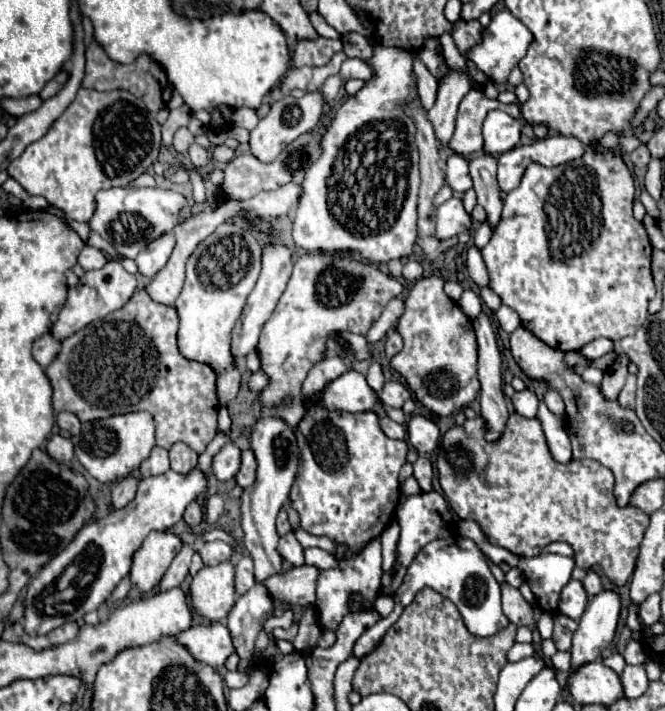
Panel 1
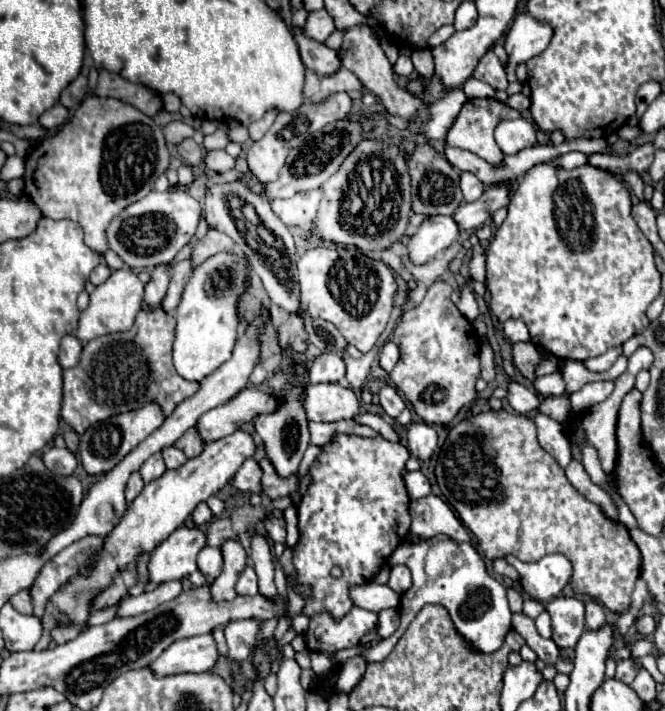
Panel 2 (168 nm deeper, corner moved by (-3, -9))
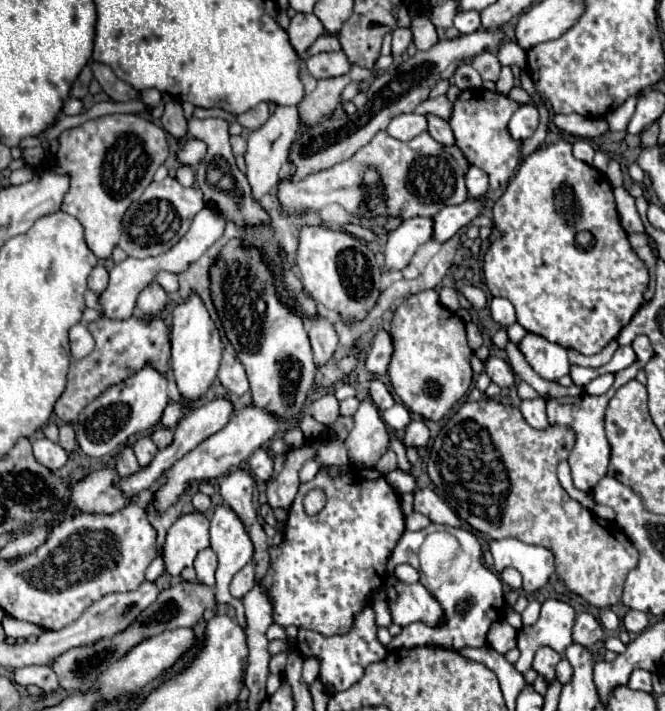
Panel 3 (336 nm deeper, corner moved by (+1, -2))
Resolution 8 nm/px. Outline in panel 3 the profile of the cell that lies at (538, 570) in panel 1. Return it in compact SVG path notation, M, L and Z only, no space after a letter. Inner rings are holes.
M500 539L490 541L490 553L494 557L494 571L498 575L508 567L522 573L526 593L542 589L554 573L554 555L538 545L526 545L518 539Z

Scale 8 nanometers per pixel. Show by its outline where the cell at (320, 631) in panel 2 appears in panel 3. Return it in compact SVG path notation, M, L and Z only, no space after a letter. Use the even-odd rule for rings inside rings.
M366 607L356 615L352 631L346 635L324 637L320 633L300 629L298 631L298 651L302 653L302 657L316 657L320 661L318 677L320 677L326 693L334 695L338 691L346 691L348 687L352 687L356 683L356 679L360 679L360 675L364 675L364 667L368 667L368 663L378 663L380 659L384 659L384 655L388 651L378 641L376 633L378 633L378 625L374 621L374 611L372 611L372 607Z

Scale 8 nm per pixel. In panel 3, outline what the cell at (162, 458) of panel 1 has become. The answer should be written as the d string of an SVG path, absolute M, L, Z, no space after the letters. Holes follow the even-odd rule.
M148 435L136 437L134 443L132 443L132 447L134 447L134 453L136 453L136 459L138 459L140 467L146 467L154 459L154 455L158 451L158 447L152 443L152 439Z

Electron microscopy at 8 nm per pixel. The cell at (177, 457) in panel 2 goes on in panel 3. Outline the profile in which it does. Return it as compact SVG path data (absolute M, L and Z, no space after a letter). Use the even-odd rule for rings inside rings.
M154 427L154 431L152 431L152 441L156 443L156 447L168 447L170 443L172 443L172 437L174 437L174 433L170 431L170 429L166 429L166 427Z

